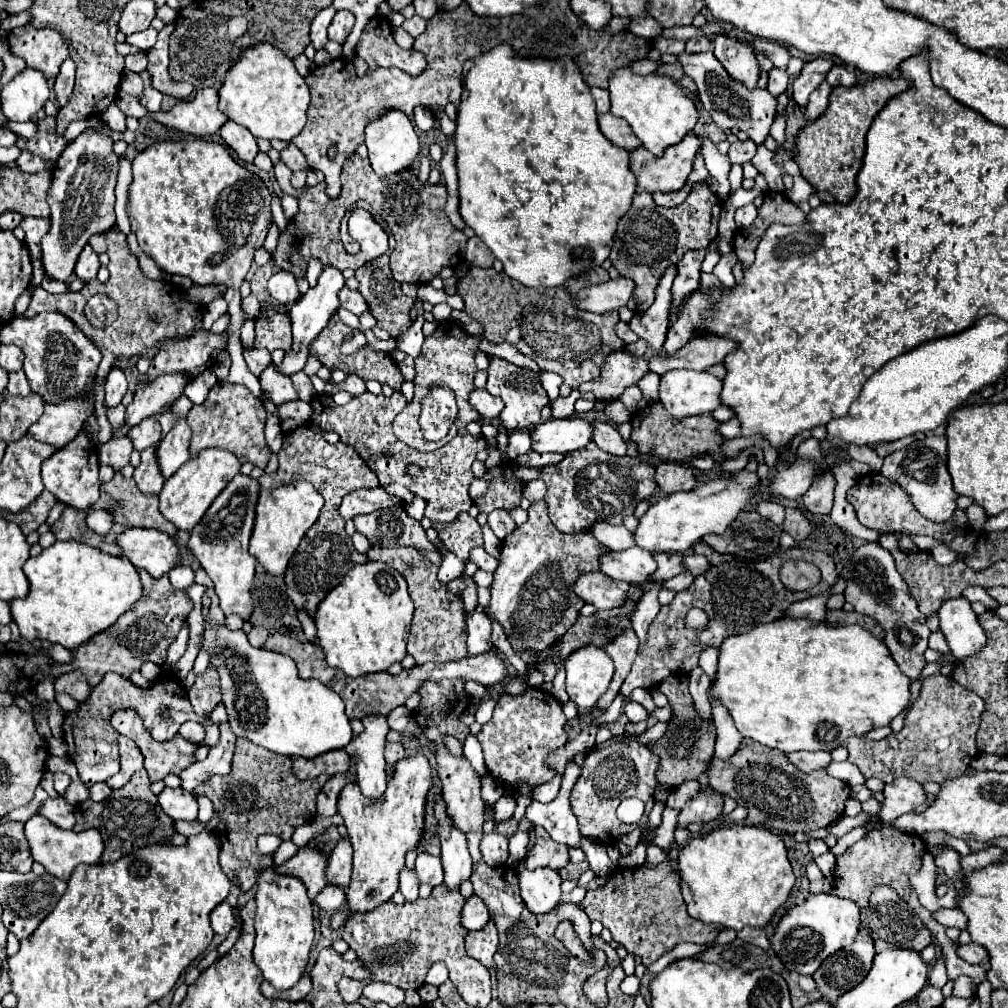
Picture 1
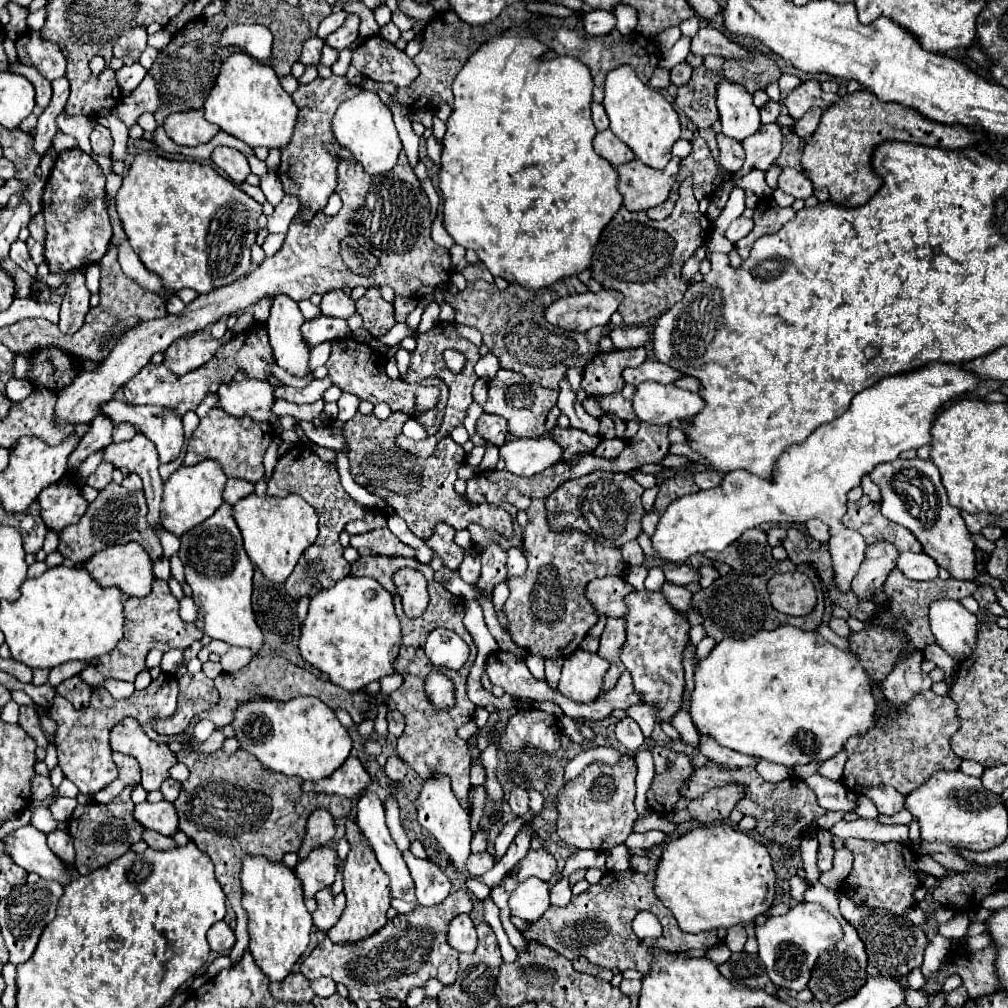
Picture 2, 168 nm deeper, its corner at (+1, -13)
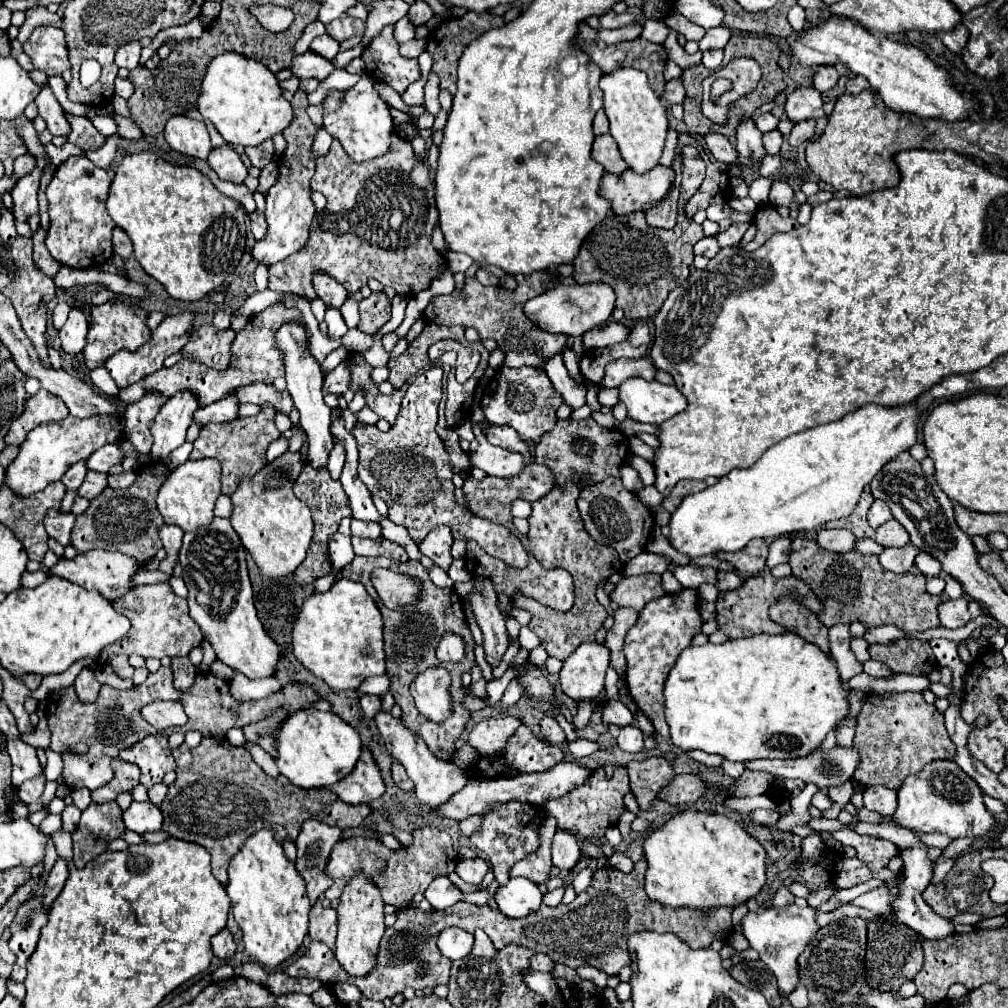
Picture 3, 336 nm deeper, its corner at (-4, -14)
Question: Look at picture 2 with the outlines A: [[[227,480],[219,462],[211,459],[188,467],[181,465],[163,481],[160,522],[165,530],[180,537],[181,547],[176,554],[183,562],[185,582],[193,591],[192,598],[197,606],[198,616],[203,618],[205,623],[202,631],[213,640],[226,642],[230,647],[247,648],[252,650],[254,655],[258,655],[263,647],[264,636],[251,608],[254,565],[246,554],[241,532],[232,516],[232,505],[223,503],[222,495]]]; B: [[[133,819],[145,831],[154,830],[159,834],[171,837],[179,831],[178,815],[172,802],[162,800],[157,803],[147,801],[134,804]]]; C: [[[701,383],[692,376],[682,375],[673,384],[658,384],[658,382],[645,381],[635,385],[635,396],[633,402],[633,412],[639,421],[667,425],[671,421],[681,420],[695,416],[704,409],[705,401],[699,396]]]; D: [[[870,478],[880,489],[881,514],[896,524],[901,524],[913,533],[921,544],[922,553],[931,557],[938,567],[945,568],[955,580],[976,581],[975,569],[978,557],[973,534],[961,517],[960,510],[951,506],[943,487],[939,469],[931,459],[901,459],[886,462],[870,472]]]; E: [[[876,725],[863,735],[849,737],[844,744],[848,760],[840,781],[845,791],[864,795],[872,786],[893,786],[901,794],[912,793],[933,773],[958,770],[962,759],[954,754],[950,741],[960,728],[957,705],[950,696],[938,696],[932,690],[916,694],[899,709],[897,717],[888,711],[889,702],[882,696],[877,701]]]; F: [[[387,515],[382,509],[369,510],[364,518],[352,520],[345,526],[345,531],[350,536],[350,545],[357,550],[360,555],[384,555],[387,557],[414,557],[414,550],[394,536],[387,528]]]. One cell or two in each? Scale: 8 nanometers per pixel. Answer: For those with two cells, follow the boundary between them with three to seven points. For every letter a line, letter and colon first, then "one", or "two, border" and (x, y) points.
A: two, border (223, 504), (219, 505), (209, 517), (179, 536)
B: one
C: two, border (673, 383), (684, 389), (698, 392)
D: one
E: one
F: two, border (386, 527), (379, 527), (351, 535)

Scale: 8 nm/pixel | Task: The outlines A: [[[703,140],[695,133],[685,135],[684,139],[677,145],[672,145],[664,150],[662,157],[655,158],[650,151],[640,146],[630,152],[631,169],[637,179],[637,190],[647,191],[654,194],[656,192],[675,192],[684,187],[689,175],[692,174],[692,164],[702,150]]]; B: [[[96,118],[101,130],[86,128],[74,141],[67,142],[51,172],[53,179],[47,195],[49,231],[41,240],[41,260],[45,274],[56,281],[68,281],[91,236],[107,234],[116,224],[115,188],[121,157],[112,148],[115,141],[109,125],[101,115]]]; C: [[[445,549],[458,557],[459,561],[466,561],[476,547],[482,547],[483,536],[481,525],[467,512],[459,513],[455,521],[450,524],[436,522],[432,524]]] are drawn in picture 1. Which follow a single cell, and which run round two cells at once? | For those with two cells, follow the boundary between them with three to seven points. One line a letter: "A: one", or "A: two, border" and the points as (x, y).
A: one
B: one
C: one

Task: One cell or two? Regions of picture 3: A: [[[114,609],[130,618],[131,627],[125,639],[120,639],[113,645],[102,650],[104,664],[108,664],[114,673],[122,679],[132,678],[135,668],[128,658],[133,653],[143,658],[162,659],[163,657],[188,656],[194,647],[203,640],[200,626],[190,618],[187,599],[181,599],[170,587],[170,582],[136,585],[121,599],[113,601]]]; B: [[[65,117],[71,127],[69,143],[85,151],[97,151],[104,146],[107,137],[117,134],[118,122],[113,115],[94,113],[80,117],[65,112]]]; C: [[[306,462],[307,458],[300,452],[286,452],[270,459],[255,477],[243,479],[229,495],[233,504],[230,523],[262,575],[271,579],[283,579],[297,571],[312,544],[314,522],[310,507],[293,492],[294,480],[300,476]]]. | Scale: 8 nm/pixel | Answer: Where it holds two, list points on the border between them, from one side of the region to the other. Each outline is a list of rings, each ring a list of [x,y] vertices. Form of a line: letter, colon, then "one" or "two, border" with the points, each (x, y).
A: one
B: two, border (90, 115), (93, 126), (106, 138)
C: one

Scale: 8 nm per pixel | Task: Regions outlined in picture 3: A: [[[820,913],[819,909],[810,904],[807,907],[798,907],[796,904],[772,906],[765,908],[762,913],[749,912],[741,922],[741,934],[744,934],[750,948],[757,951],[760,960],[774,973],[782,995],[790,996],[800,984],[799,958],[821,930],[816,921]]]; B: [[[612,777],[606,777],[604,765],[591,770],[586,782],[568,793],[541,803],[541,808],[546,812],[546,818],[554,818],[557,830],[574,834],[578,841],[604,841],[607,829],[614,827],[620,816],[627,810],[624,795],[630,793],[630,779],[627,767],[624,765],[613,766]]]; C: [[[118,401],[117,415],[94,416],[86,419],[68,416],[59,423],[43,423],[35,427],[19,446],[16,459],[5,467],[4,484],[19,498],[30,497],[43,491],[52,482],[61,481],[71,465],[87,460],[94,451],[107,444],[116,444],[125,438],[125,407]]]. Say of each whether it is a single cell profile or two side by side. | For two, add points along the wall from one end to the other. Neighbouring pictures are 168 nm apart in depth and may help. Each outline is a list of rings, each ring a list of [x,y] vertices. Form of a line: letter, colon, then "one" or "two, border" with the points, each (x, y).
A: one
B: one
C: one

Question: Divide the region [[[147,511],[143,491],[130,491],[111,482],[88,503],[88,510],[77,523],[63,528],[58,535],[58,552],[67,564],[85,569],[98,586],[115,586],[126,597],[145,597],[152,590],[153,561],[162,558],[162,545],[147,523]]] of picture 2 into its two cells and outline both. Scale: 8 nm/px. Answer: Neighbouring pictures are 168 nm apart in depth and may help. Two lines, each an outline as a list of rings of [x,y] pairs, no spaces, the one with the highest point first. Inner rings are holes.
[[[111,482],[110,485],[100,490],[91,504],[88,503],[88,510],[77,523],[63,528],[58,535],[58,552],[63,555],[67,564],[82,566],[100,550],[128,542],[137,542],[149,554],[152,561],[158,560],[162,558],[162,545],[157,534],[147,523],[147,511],[143,491],[130,491],[121,484]]]
[[[128,542],[100,550],[99,553],[93,554],[81,567],[89,573],[89,576],[93,577],[98,586],[104,588],[115,586],[126,597],[145,597],[152,590],[153,561],[137,542]]]

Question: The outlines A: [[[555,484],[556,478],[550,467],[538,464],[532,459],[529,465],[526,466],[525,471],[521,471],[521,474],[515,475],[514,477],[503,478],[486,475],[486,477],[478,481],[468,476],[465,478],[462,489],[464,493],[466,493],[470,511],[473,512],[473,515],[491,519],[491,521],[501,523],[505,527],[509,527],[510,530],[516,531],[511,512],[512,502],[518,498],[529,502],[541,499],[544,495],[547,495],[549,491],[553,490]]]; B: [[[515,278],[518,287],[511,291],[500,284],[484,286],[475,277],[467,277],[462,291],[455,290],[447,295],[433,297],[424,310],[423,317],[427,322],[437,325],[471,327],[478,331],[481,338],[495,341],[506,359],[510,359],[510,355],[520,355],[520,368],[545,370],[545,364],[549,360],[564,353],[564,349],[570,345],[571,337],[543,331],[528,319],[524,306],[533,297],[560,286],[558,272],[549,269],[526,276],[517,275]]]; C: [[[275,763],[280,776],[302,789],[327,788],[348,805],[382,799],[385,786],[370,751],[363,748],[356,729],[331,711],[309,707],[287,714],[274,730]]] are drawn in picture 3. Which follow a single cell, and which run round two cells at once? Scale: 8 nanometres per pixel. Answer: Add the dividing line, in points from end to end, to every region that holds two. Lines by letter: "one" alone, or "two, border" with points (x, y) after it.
A: one
B: one
C: two, border (364, 749), (351, 770), (327, 788)

